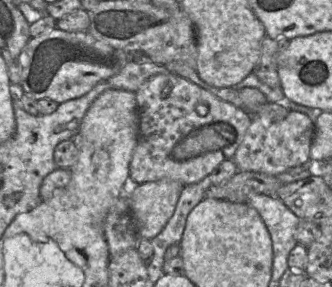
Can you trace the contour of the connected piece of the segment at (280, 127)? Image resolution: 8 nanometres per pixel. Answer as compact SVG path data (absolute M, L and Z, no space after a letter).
M290 110L280 121L253 118L233 159L239 171L277 176L310 161L315 122L306 114Z

